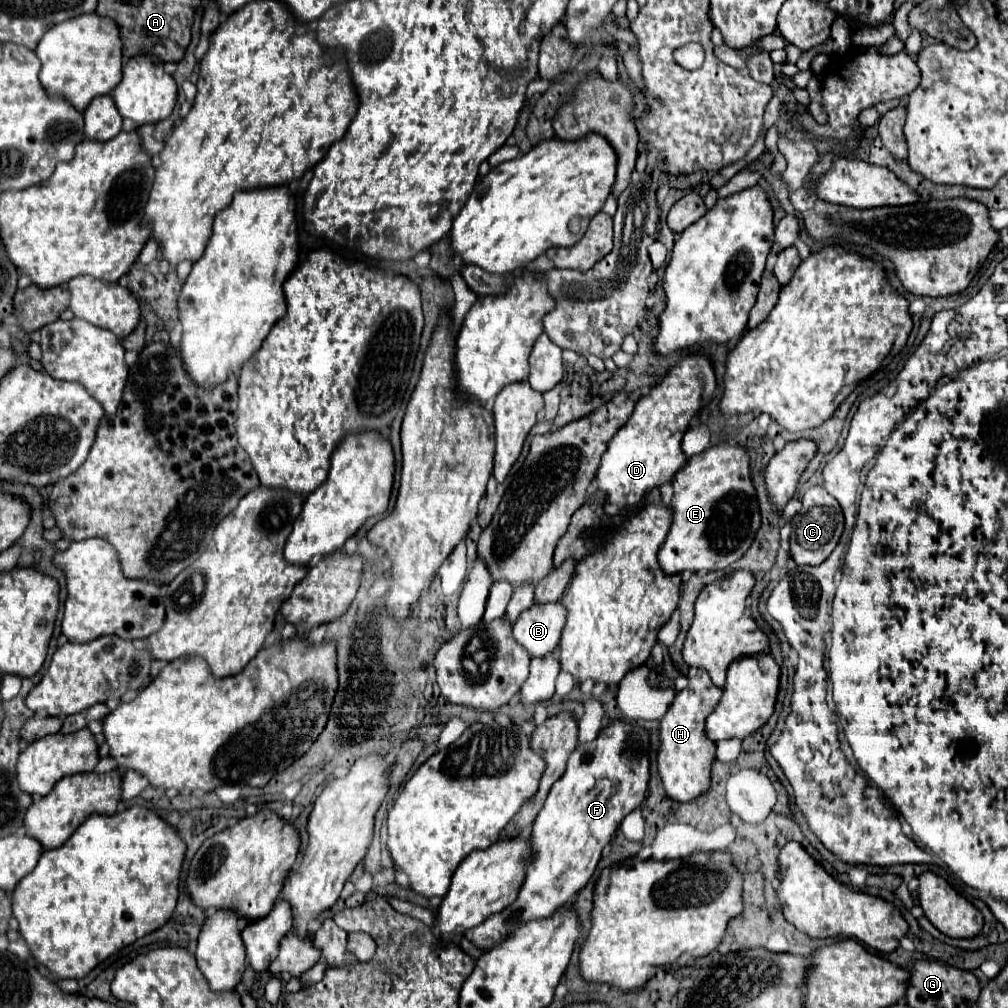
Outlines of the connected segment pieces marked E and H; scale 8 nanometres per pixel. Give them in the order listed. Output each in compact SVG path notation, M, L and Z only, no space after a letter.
M719 444L707 448L703 454L691 456L687 464L675 474L673 482L673 498L671 498L671 510L673 510L673 522L669 528L669 534L659 550L659 564L665 574L681 574L685 570L699 572L699 570L723 570L737 562L749 550L755 532L759 530L761 516L759 516L759 504L755 498L755 490L749 476L749 458L745 450L739 446Z
M697 670L697 674L689 678L687 688L683 688L675 696L659 724L657 770L667 796L675 802L689 802L709 790L709 774L715 758L715 744L705 736L705 718L713 712L719 698L721 688L713 686L705 670Z

